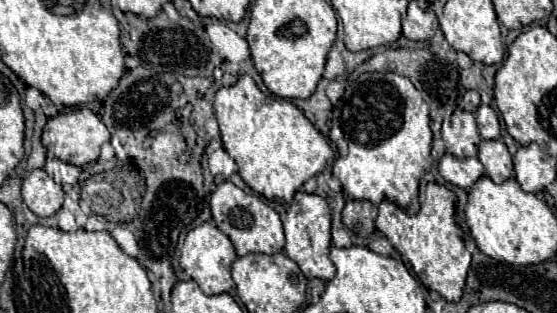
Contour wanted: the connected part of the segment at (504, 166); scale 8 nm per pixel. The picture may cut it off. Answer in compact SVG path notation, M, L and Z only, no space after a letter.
M481 140L479 144L479 160L485 166L487 176L501 184L513 176L513 160L511 154L501 140Z

